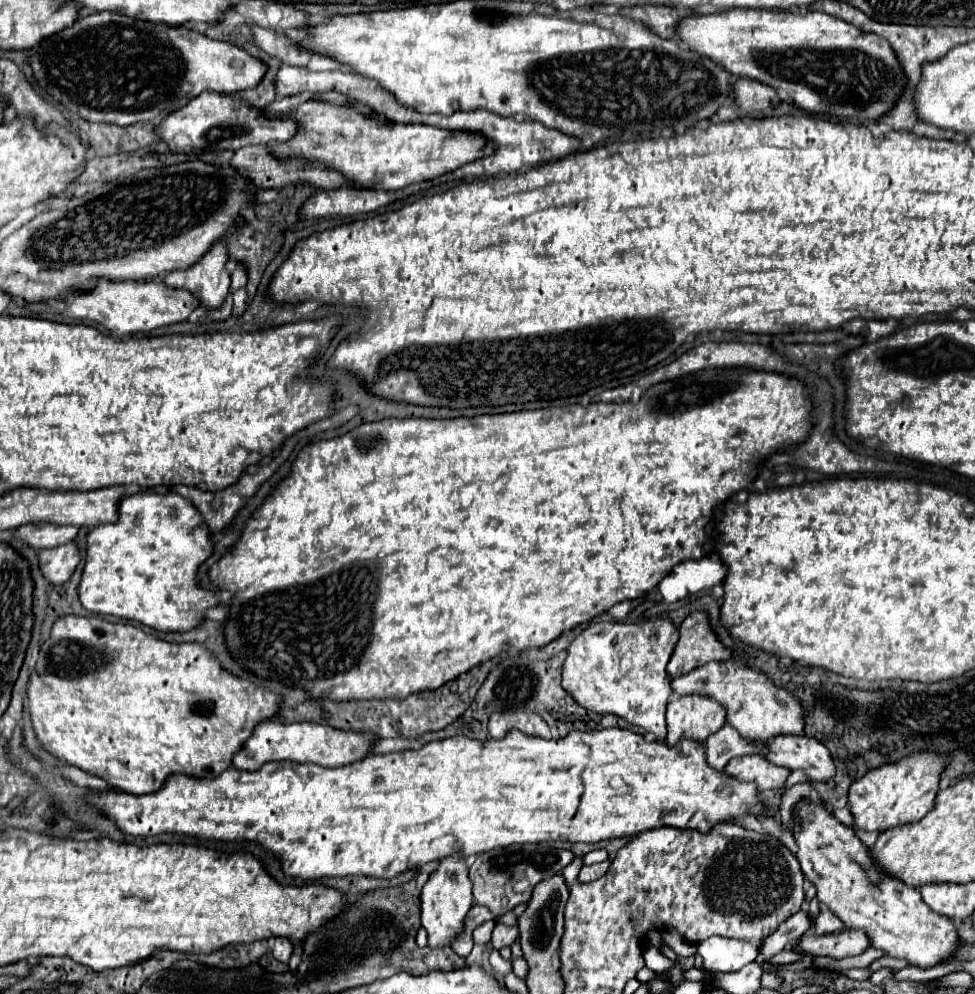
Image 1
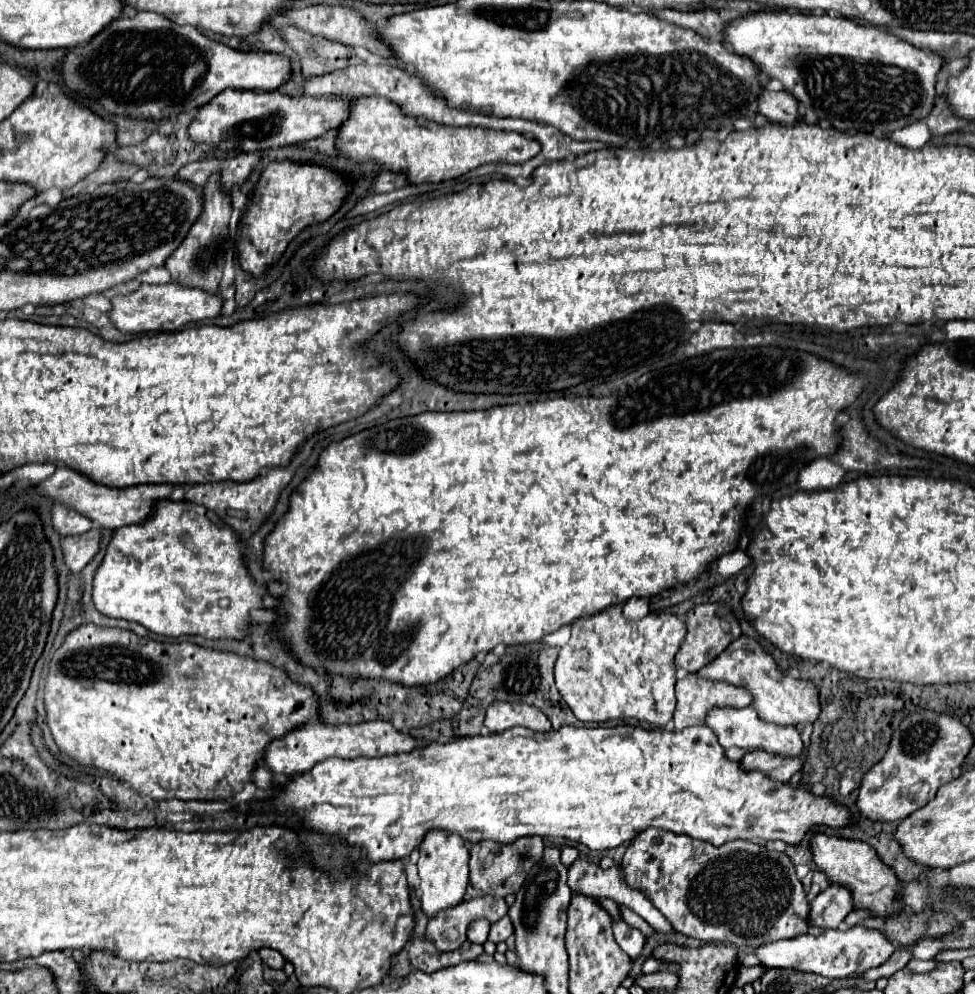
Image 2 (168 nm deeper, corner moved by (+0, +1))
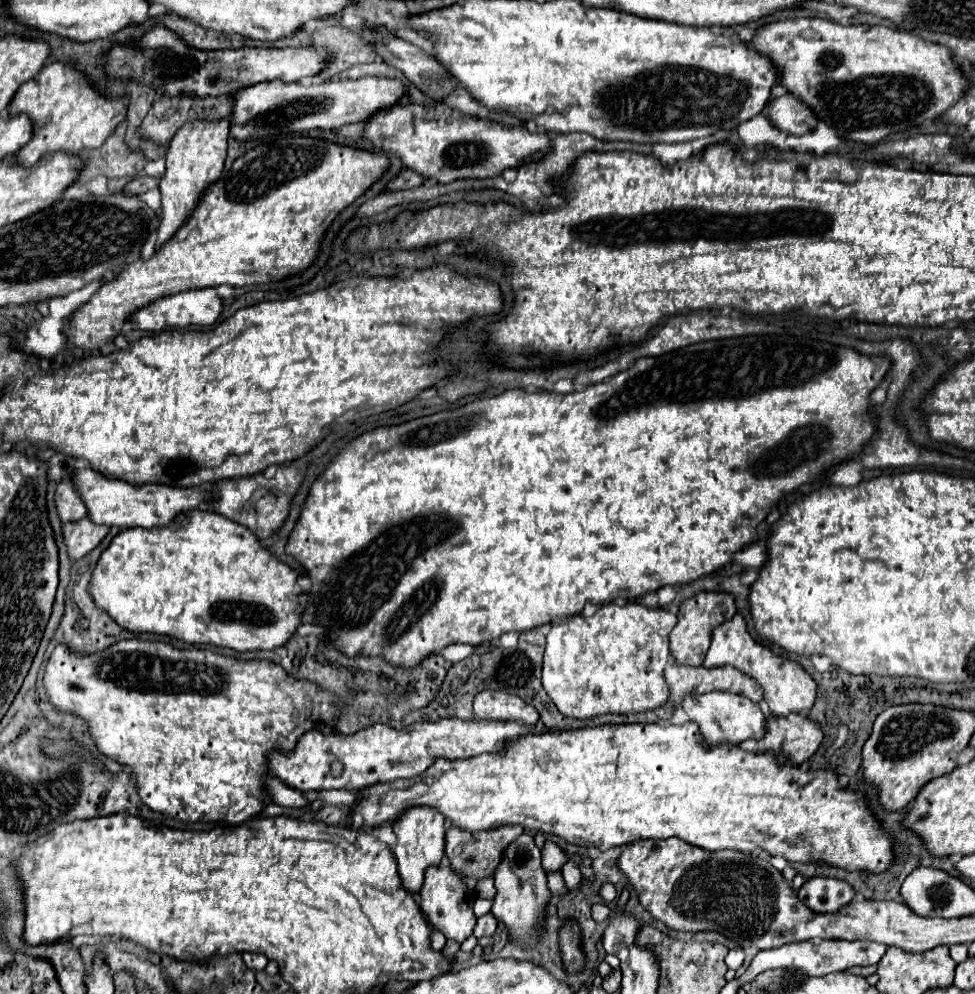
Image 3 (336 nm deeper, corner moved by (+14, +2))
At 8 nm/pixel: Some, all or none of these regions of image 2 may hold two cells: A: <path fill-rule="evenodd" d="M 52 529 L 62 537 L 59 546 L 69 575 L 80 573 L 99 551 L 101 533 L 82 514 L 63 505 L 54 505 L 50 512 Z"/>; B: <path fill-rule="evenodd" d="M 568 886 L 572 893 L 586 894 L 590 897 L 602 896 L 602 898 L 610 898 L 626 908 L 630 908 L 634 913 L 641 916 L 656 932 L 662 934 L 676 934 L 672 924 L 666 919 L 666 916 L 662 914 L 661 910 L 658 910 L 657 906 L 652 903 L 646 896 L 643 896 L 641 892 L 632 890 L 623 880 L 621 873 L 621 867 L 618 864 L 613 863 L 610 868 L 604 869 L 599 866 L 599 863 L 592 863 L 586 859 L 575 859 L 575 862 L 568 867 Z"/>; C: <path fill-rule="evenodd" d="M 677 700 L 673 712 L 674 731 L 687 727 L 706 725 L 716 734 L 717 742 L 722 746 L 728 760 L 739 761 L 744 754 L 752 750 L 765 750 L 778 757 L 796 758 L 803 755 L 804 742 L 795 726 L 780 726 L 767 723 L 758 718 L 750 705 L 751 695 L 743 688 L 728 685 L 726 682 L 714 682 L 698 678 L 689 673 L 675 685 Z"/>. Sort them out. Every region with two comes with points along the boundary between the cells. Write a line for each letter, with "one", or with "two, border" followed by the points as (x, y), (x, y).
A: two, border (93, 528), (83, 533), (62, 537)
B: one
C: two, border (748, 705), (740, 708), (731, 708), (729, 706), (713, 708), (705, 717), (705, 724)

